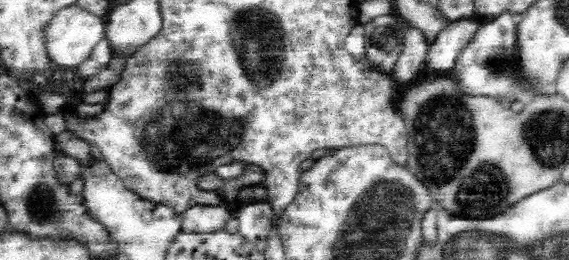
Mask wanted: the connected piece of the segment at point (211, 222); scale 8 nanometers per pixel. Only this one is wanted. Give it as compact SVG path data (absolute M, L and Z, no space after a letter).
M224 204L220 206L192 205L180 217L182 231L211 233L224 229L232 214Z

